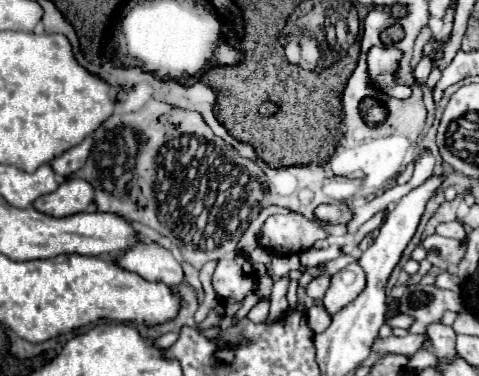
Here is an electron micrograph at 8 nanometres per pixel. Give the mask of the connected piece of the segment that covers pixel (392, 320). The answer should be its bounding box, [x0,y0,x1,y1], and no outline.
[386,314,414,330]

